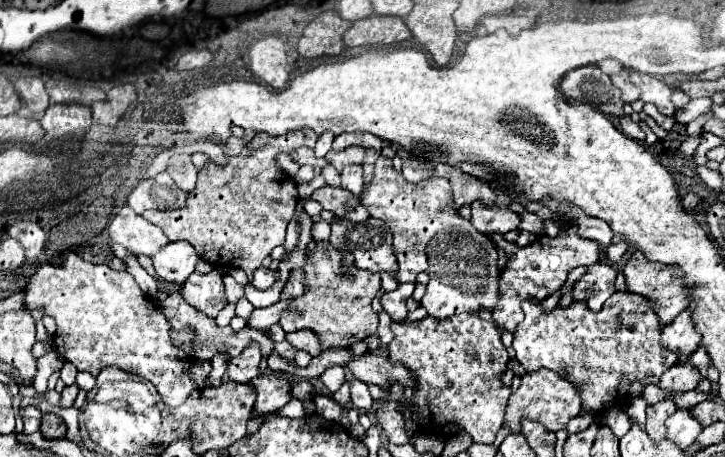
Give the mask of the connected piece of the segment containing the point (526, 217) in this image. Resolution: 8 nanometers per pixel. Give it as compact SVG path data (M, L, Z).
M513 201L513 203L509 203L509 209L511 209L511 211L515 211L515 213L521 217L519 229L529 231L529 233L541 233L541 229L543 229L543 219L541 219L541 217L527 213L527 211L525 211L525 207L523 207L523 205L519 205L519 203L515 203L515 201Z

